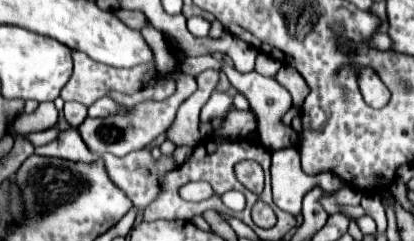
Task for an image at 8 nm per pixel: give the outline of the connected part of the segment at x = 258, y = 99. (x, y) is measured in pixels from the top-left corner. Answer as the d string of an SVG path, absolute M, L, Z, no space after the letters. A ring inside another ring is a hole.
M229 64L223 65L221 71L226 73L231 85L247 97L249 107L255 111L258 119L260 143L263 143L267 149L283 149L283 147L297 145L297 132L290 125L286 126L281 122L283 115L291 108L291 95L283 85L279 85L275 79L259 75L257 71L251 71L251 73L245 73L245 75L237 73L237 70Z

